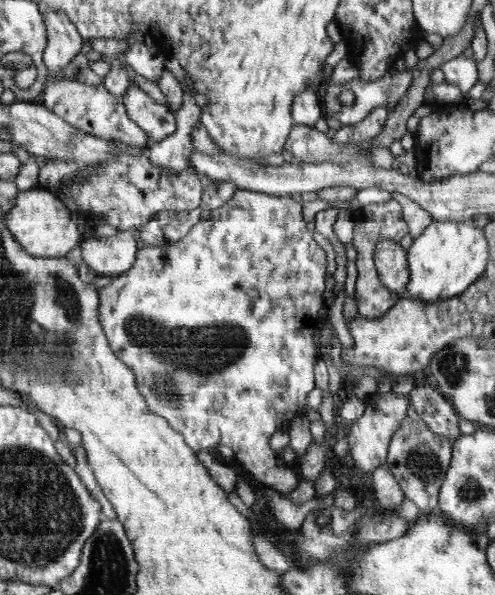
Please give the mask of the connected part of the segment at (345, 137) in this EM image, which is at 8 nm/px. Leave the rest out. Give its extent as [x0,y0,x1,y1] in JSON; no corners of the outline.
[334,109,390,145]

